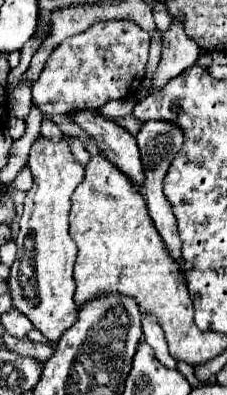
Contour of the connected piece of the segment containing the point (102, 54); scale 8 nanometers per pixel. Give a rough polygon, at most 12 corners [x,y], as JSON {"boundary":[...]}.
{"boundary":[[105,20],[33,84],[45,116],[99,110],[145,78],[149,34]]}

